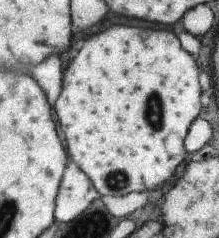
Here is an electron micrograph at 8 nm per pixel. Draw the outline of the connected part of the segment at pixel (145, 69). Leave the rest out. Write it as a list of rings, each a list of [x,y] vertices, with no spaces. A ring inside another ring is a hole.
[[[116,24],[110,30],[90,38],[84,48],[78,52],[78,56],[72,60],[69,67],[66,68],[63,78],[62,94],[56,103],[56,112],[58,112],[58,120],[64,126],[64,134],[66,134],[66,142],[70,148],[70,156],[72,160],[90,176],[90,180],[94,182],[94,186],[98,188],[102,198],[128,196],[132,192],[144,192],[144,190],[156,190],[160,186],[164,186],[168,182],[168,178],[172,178],[176,174],[176,170],[180,170],[178,166],[187,160],[188,152],[184,146],[186,134],[190,130],[190,126],[194,124],[194,120],[202,114],[202,86],[200,86],[200,70],[196,60],[182,48],[178,36],[174,32],[168,30],[152,30],[152,28],[136,28],[136,26],[124,26],[124,24]]]

